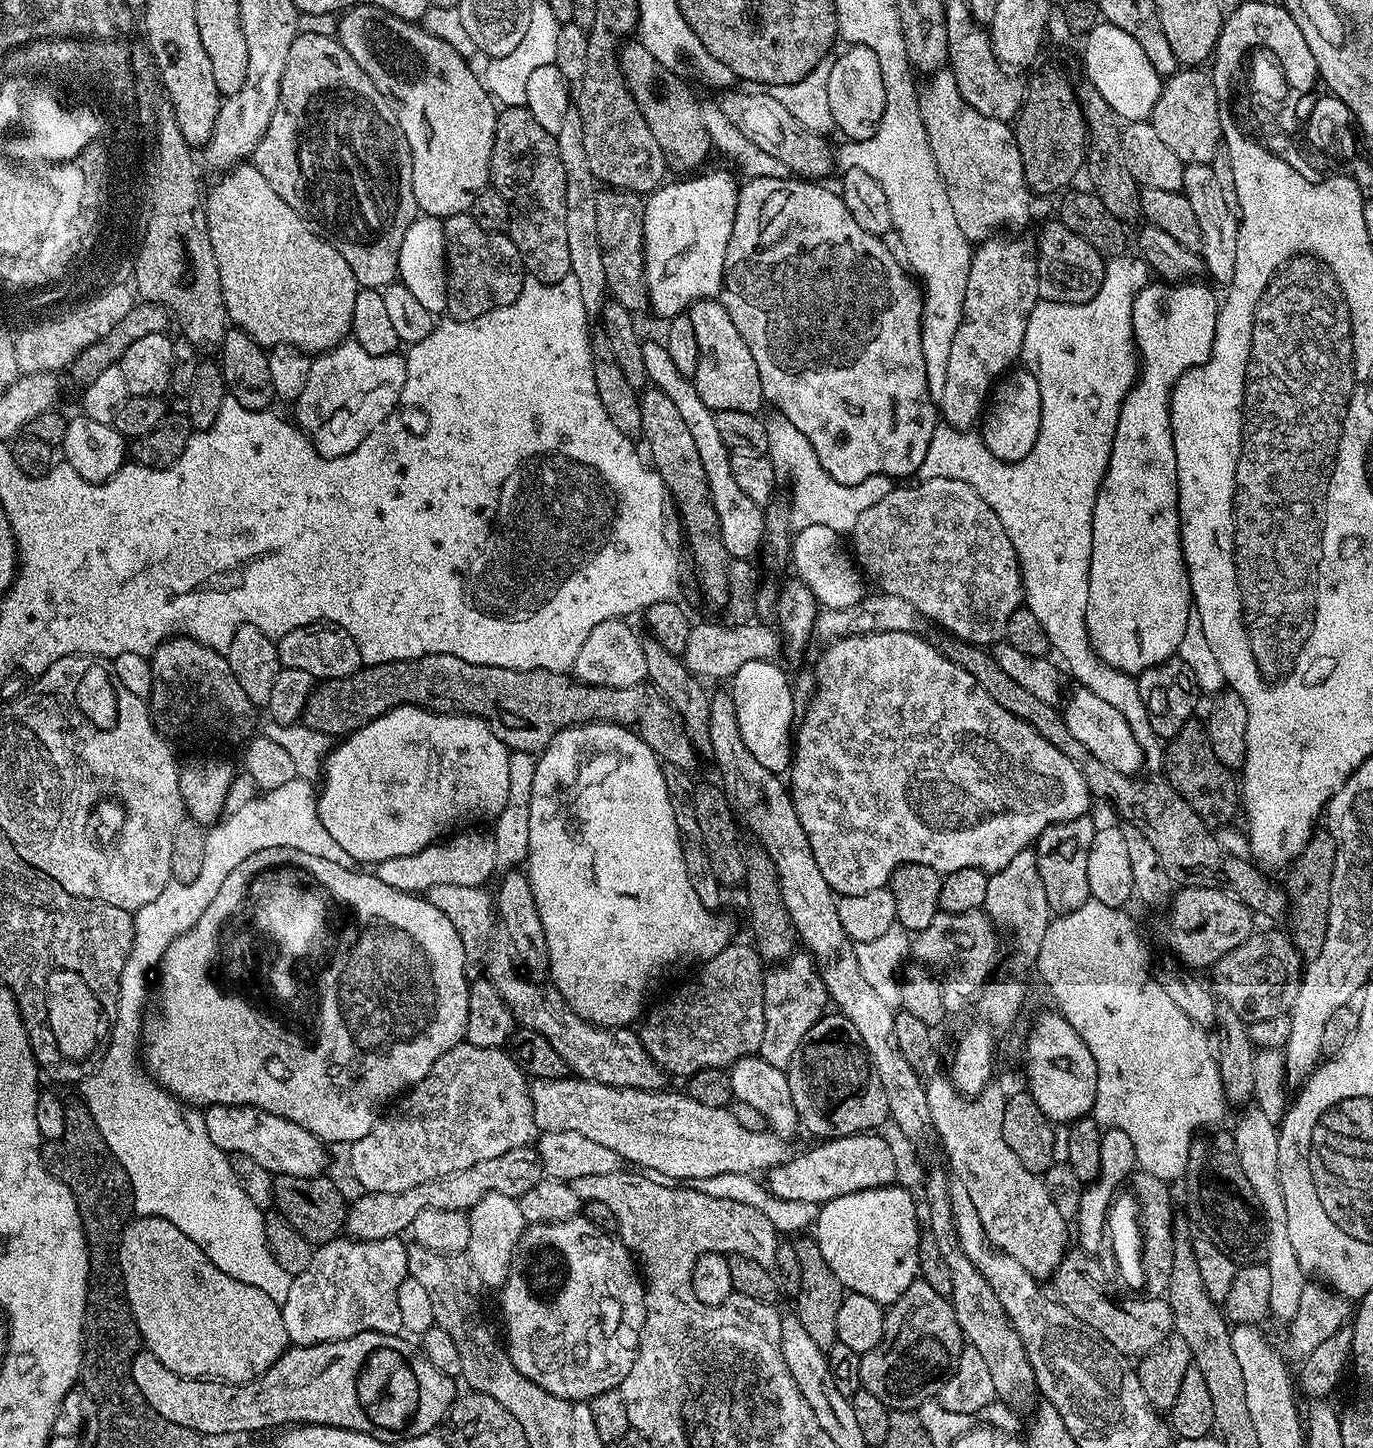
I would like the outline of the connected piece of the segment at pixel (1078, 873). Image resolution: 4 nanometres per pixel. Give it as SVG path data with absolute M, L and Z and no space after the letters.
M1091 815L1079 816L1061 824L1051 824L1039 836L1034 845L1038 874L1042 874L1042 886L1046 888L1046 902L1053 913L1063 914L1078 910L1090 898L1090 881L1086 878L1086 861L1090 859L1090 842L1094 842L1094 834L1098 827L1097 821L1092 821Z

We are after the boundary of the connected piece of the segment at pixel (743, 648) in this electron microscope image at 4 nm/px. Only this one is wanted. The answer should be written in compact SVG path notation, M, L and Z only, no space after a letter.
M768 622L750 624L692 624L690 638L686 642L686 650L682 653L682 663L694 676L712 680L731 678L746 662L777 659L782 652L782 637L775 627Z

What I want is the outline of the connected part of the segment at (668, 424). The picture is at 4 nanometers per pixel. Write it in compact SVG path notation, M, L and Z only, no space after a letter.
M647 387L639 393L642 410L642 440L648 443L647 455L654 471L664 483L665 493L676 503L680 511L680 524L684 527L684 540L688 543L688 556L700 583L700 592L712 608L727 609L728 606L728 562L726 546L722 546L722 526L718 526L718 510L714 510L714 498L706 482L706 470L702 470L702 458L694 447L694 438L674 406L662 390Z

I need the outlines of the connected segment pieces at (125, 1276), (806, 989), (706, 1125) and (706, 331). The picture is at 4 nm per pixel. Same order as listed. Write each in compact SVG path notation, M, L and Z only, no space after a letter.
M137 1215L129 1220L128 1225L125 1226L120 1235L120 1244L116 1248L116 1261L120 1264L124 1297L128 1299L132 1320L138 1326L143 1347L152 1352L154 1358L158 1358L158 1362L162 1362L162 1366L166 1366L166 1370L170 1370L174 1374L190 1380L209 1379L229 1384L244 1384L264 1373L289 1347L290 1341L286 1334L281 1305L276 1304L274 1298L269 1298L263 1290L258 1290L258 1286L250 1286L246 1282L240 1284L237 1280L228 1280L228 1276L223 1276L218 1271L218 1266L214 1266L214 1262L210 1262L207 1254L194 1242L190 1242L190 1238L186 1238L186 1234L182 1234L182 1230L178 1230L178 1226L174 1226L174 1222L166 1222L166 1218Z
M793 951L788 959L769 967L764 973L764 1029L758 1055L770 1062L770 1066L787 1069L794 1050L798 1050L802 1038L806 1038L806 1030L819 1022L827 1009L824 1007L829 1004L820 969L807 951Z
M579 1078L533 1079L530 1089L534 1122L541 1133L574 1130L574 1134L583 1134L584 1137L614 1150L614 1154L618 1154L621 1161L628 1163L629 1160L630 1163L637 1164L632 1166L640 1170L653 1168L654 1171L661 1172L656 1174L672 1182L712 1180L715 1176L740 1176L743 1172L763 1173L784 1163L790 1156L790 1151L788 1152L787 1146L784 1145L787 1144L785 1137L778 1136L771 1130L767 1132L745 1130L734 1119L734 1114L728 1108L702 1106L702 1102L694 1102L694 1098L690 1098L683 1091L615 1088Z
M716 298L696 300L688 307L686 314L698 338L698 370L694 377L698 398L702 398L702 402L706 402L713 413L722 410L759 413L766 401L757 363L721 301Z

